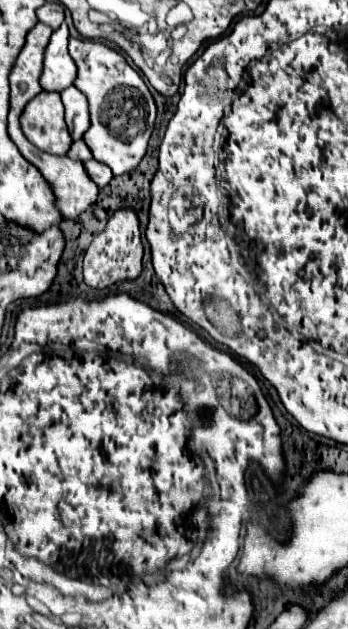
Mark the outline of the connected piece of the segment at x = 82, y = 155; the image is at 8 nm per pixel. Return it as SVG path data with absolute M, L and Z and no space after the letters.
M76 140L76 142L72 142L72 146L70 146L66 156L72 158L72 160L78 160L78 162L86 162L86 160L92 158L92 152L88 150L88 146L84 146L82 140Z

